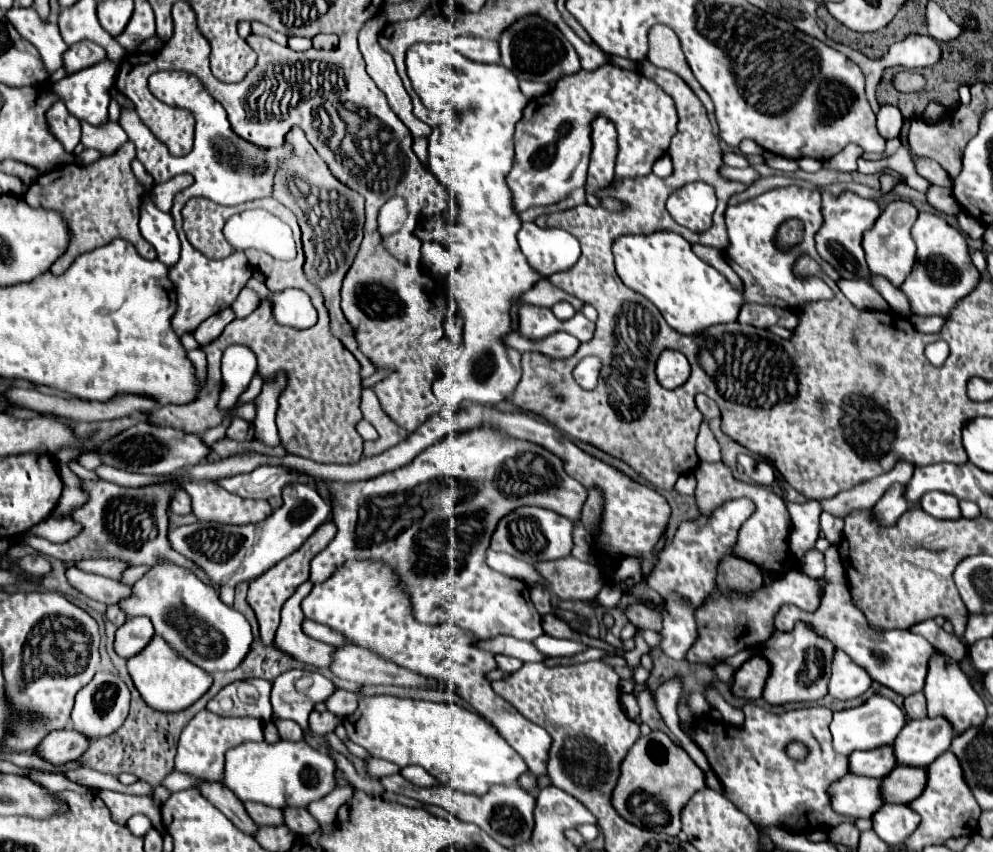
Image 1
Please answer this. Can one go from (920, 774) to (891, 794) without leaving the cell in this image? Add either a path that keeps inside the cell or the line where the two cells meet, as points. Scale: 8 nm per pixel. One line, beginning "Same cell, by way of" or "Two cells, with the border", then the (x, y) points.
Same cell, by way of (909, 791)

